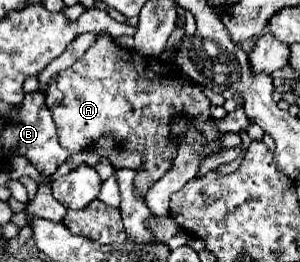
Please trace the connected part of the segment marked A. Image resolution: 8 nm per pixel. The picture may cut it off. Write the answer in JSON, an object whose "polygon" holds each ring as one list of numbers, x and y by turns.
{"polygon":[[102,33,72,67,60,71,58,77,48,83,44,95,58,127,60,143,70,153,92,149,98,139,110,135,118,147,142,155,142,167,136,169,134,183,138,197,144,197,146,191,172,169,178,145,190,129,196,129,206,139,206,155,224,149,220,145,222,133,214,127,210,115,212,103,202,87,188,75,182,75,176,65,162,59,156,61,132,49,122,49,108,33]]}

